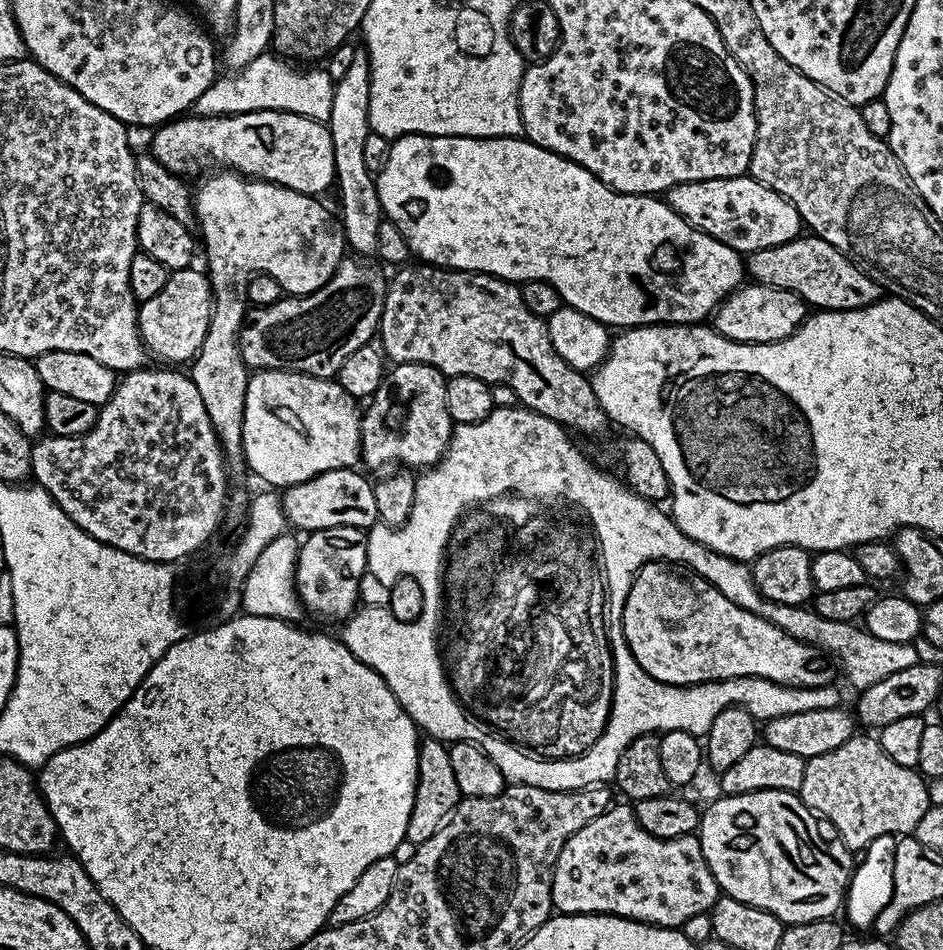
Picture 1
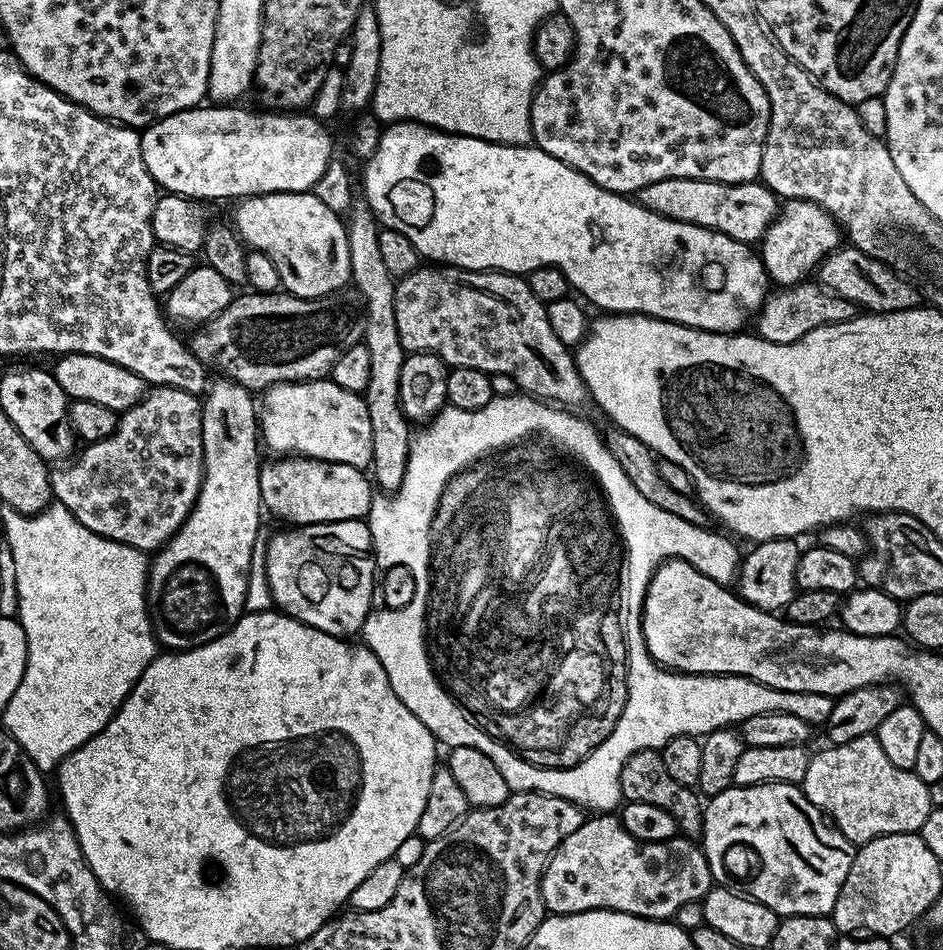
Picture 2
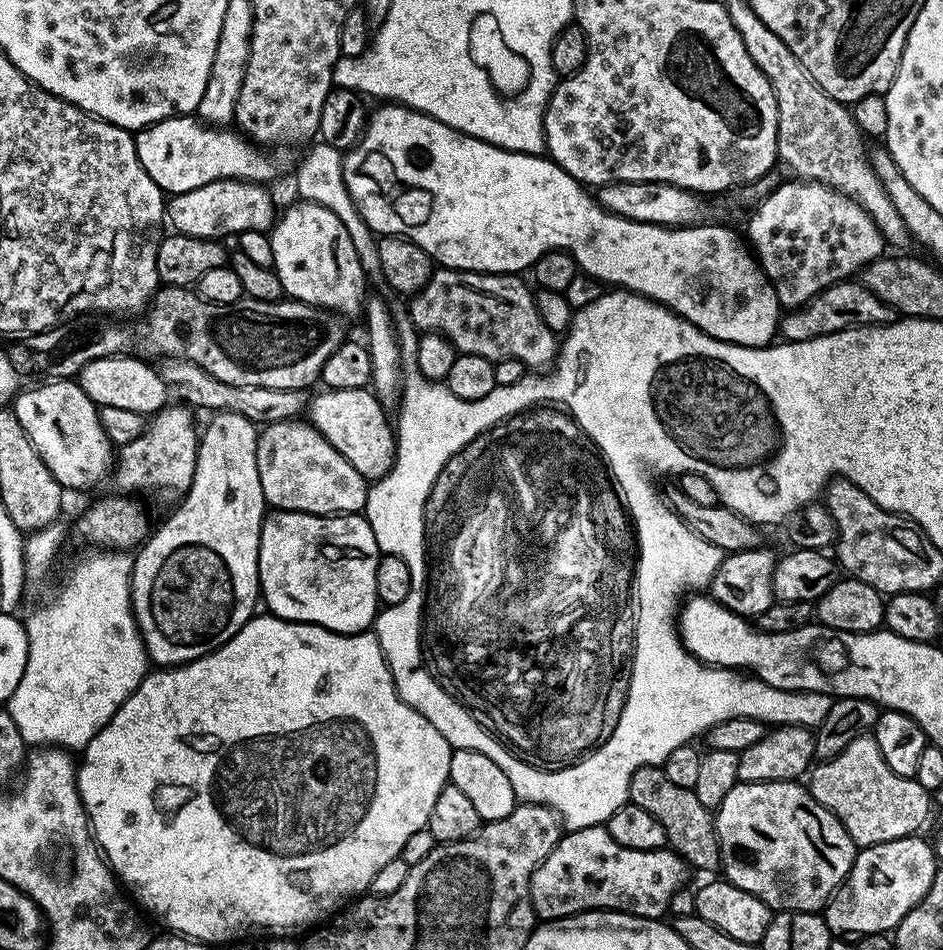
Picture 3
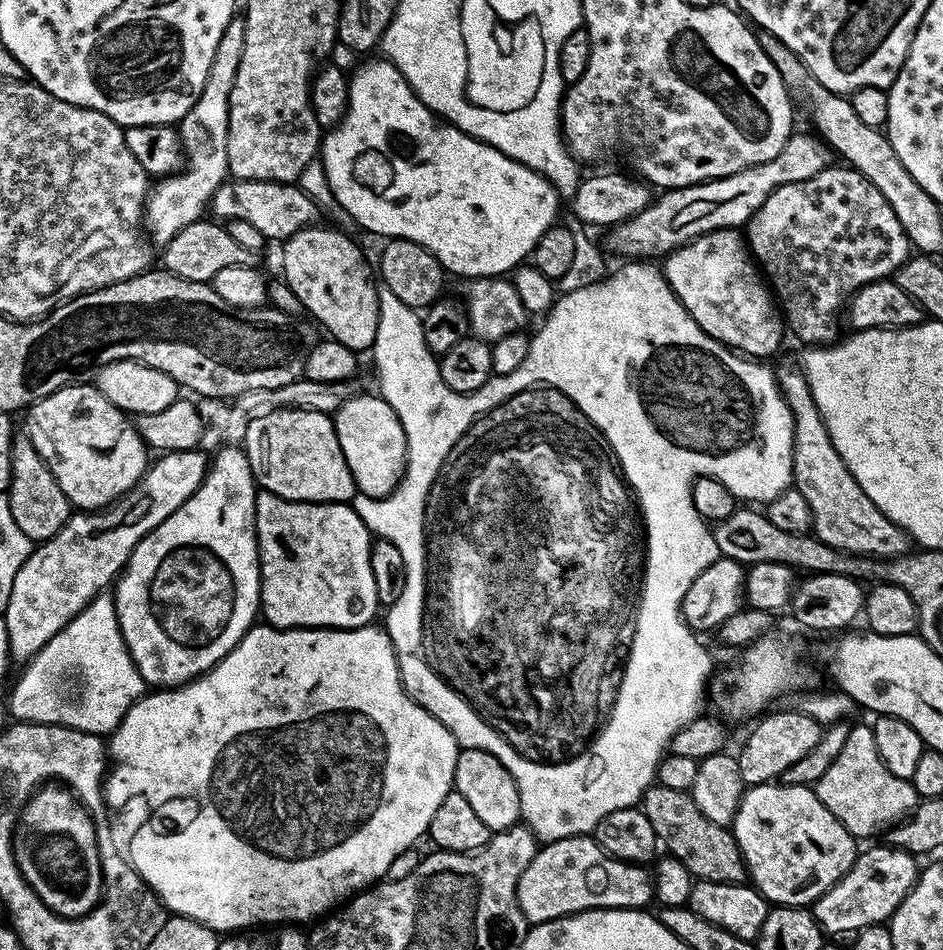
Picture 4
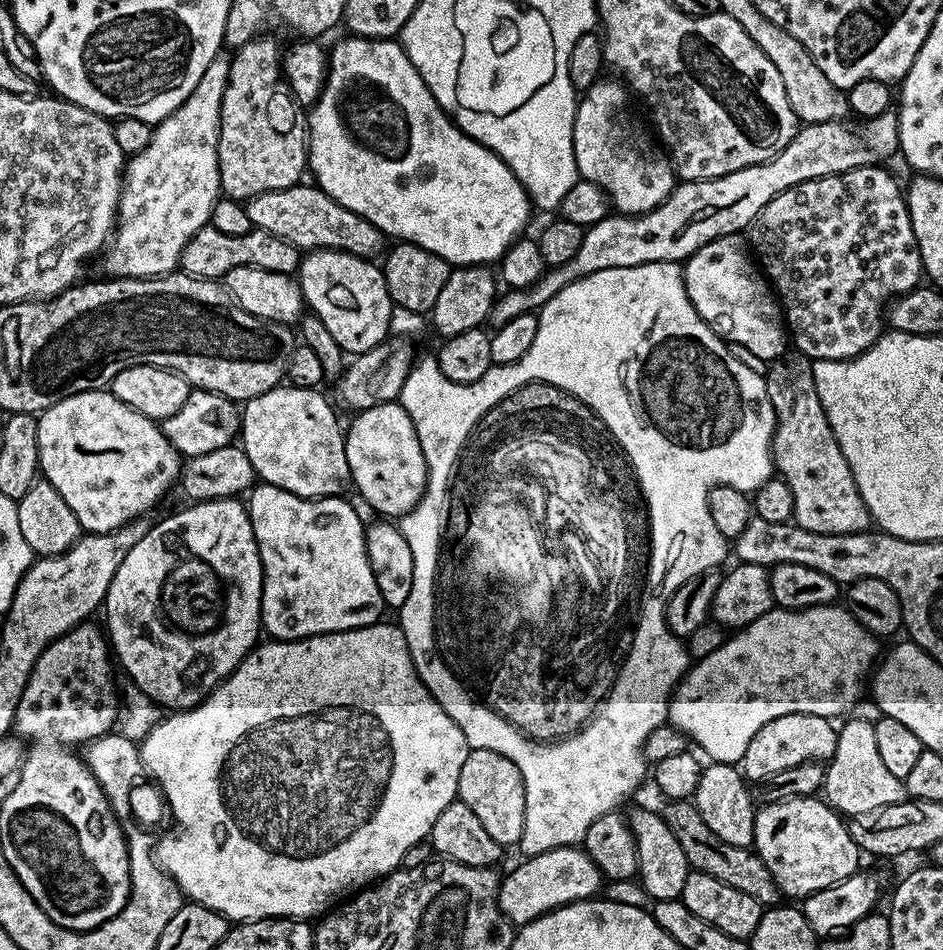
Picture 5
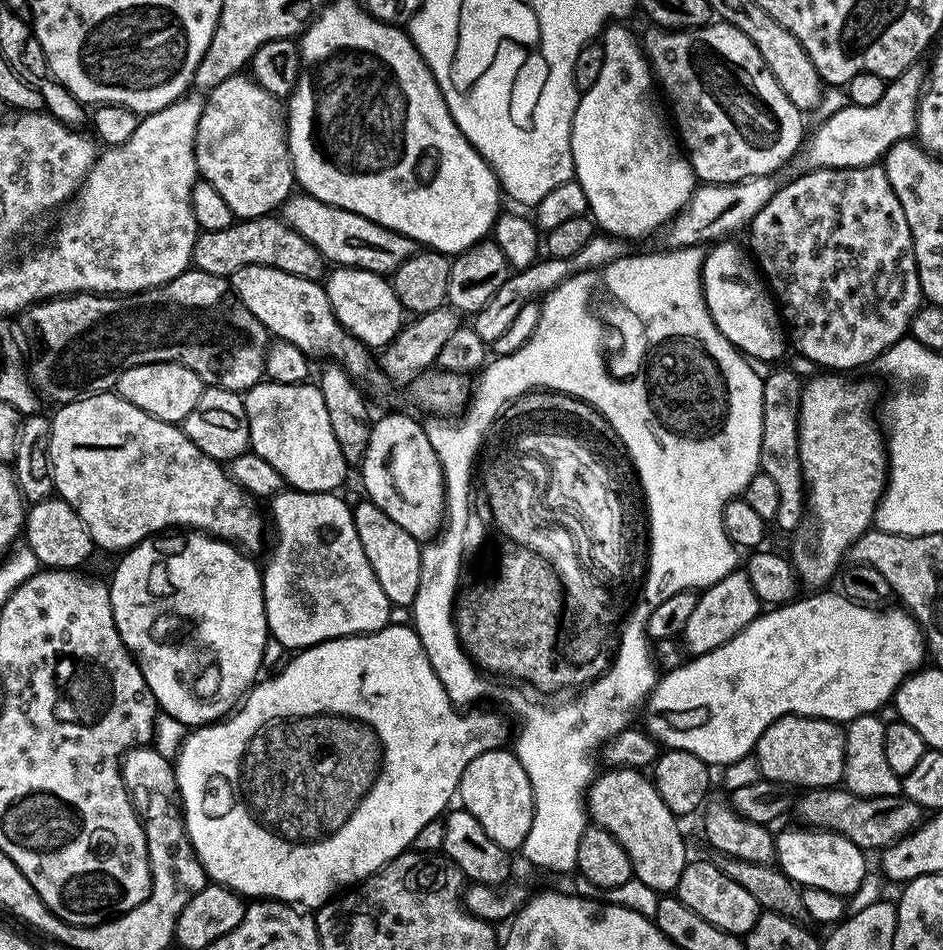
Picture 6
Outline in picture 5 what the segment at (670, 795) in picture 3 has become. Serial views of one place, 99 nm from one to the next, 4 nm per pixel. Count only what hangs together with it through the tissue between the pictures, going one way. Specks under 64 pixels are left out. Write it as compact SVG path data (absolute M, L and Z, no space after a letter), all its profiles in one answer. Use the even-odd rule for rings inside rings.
M668 800L662 808L666 826L674 830L674 838L678 838L678 846L682 846L682 854L686 854L689 865L702 874L710 874L710 878L718 878L718 882L726 882L726 886L734 886L734 890L742 890L742 894L750 894L760 904L772 906L777 903L778 889L770 870L766 870L766 862L752 848L730 846L718 838L718 834L710 834L710 826L702 822L702 814L698 814L695 803L688 800Z

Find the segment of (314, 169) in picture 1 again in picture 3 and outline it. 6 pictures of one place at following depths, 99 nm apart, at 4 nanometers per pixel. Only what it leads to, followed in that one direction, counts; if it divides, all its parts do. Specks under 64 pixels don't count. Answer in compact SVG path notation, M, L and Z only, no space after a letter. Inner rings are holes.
M192 114L167 116L157 124L149 124L135 133L138 162L154 178L154 182L165 194L198 190L198 186L206 186L206 182L215 180L251 180L254 184L267 185L280 172L280 164L271 156L271 151L253 142L247 135L228 126L213 126Z

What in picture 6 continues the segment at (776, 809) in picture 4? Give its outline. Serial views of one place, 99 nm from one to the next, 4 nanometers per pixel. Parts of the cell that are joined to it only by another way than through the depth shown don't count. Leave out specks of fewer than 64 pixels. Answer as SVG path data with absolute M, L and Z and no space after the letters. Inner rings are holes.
M807 826L795 827L775 837L775 863L780 871L801 889L826 890L841 898L848 898L851 892L858 891L864 880L865 853L861 848L837 832Z

